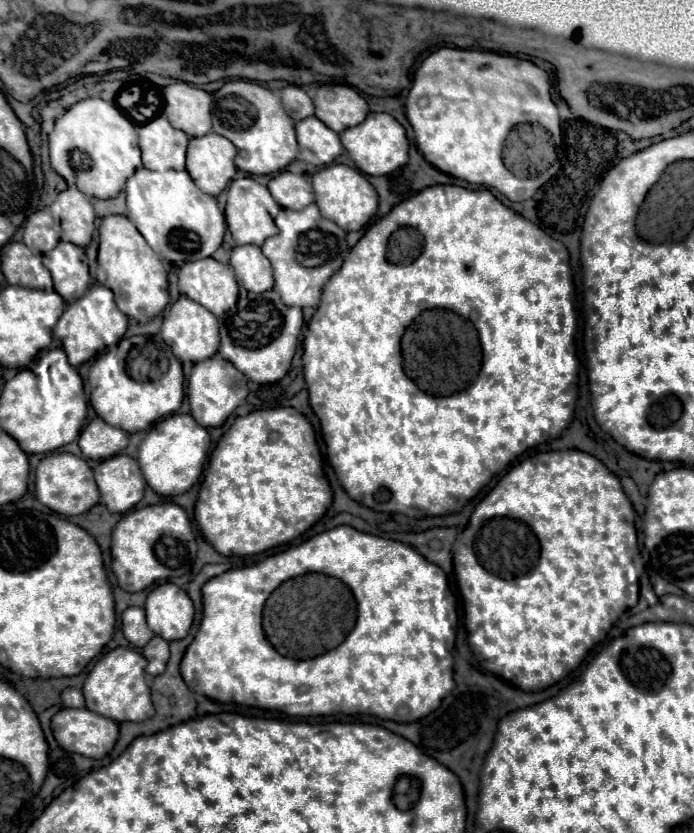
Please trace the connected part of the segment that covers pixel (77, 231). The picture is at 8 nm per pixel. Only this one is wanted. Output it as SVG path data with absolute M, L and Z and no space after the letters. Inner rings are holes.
M70 187L56 197L56 203L62 209L58 217L60 217L64 239L78 247L88 247L92 241L94 227L96 227L94 225L96 215L90 205L90 199L78 189Z

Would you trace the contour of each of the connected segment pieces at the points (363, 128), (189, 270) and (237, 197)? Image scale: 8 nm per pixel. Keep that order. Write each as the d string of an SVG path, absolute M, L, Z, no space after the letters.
M370 113L360 125L346 129L344 133L340 133L342 145L344 149L350 153L350 159L356 163L356 167L366 173L366 175L388 175L392 171L396 171L398 167L402 167L408 161L408 139L406 139L406 131L404 127L388 113Z
M212 257L184 263L178 270L178 289L216 317L224 315L238 301L234 269Z
M240 177L234 179L227 189L227 202L226 202L226 224L227 229L230 231L236 245L256 245L262 249L262 243L276 235L278 229L272 221L272 217L268 215L266 207L258 201L258 197L252 193L258 187L258 183L252 177Z

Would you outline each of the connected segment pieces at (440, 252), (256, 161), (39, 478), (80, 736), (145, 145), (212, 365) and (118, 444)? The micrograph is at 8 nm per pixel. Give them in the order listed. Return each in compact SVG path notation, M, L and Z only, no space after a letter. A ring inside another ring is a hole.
M434 185L394 205L386 217L376 221L364 233L364 237L350 249L338 273L330 277L328 285L324 287L324 297L318 305L318 311L310 319L308 331L304 335L302 363L310 407L322 423L322 433L328 447L328 461L332 463L336 477L340 479L346 493L354 501L384 513L424 517L460 511L498 471L504 471L514 457L522 455L530 447L558 439L568 427L578 395L574 329L576 315L572 305L572 269L564 243L552 239L538 225L502 205L490 191L472 191L458 185ZM406 339L414 343L404 347Z
M228 81L222 89L214 93L214 109L212 109L212 121L214 121L214 131L234 143L238 149L236 153L236 167L240 171L246 171L250 175L270 175L276 171L284 171L298 155L298 143L296 143L296 131L294 131L294 121L288 117L288 113L282 107L282 101L278 95L274 95L270 89L252 83L252 81Z
M52 453L46 455L36 469L36 497L48 509L72 517L90 511L100 501L100 491L96 487L94 473L84 459L72 453Z
M60 709L52 717L52 733L68 753L102 759L114 749L118 723L88 709Z
M156 117L148 125L140 125L140 149L144 167L150 171L184 169L188 135L174 129L166 117Z
M214 355L210 359L204 359L194 365L190 381L188 381L188 401L190 401L190 413L200 421L204 427L220 427L228 419L228 415L246 399L248 385L246 385L244 373L240 373L230 361L222 359L220 355Z
M96 417L84 427L78 445L88 459L108 459L128 445L128 433Z

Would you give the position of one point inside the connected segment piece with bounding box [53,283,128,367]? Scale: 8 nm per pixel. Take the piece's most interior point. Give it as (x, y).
(87, 326)

